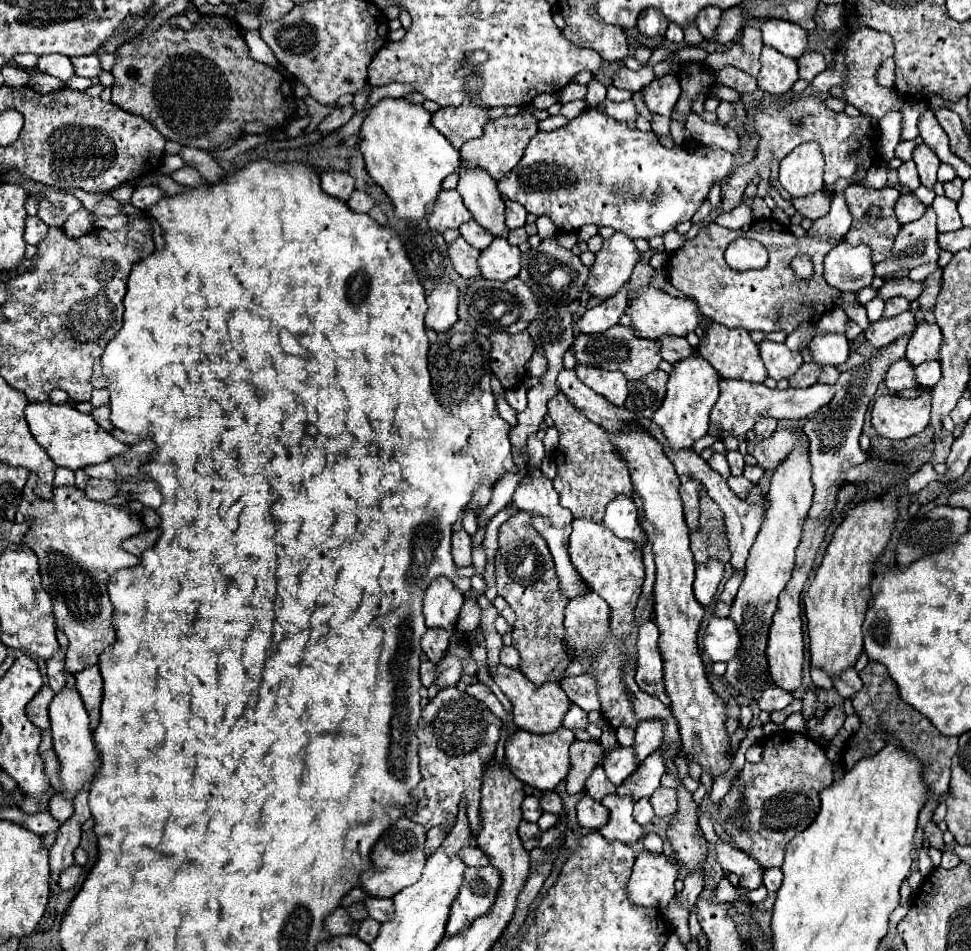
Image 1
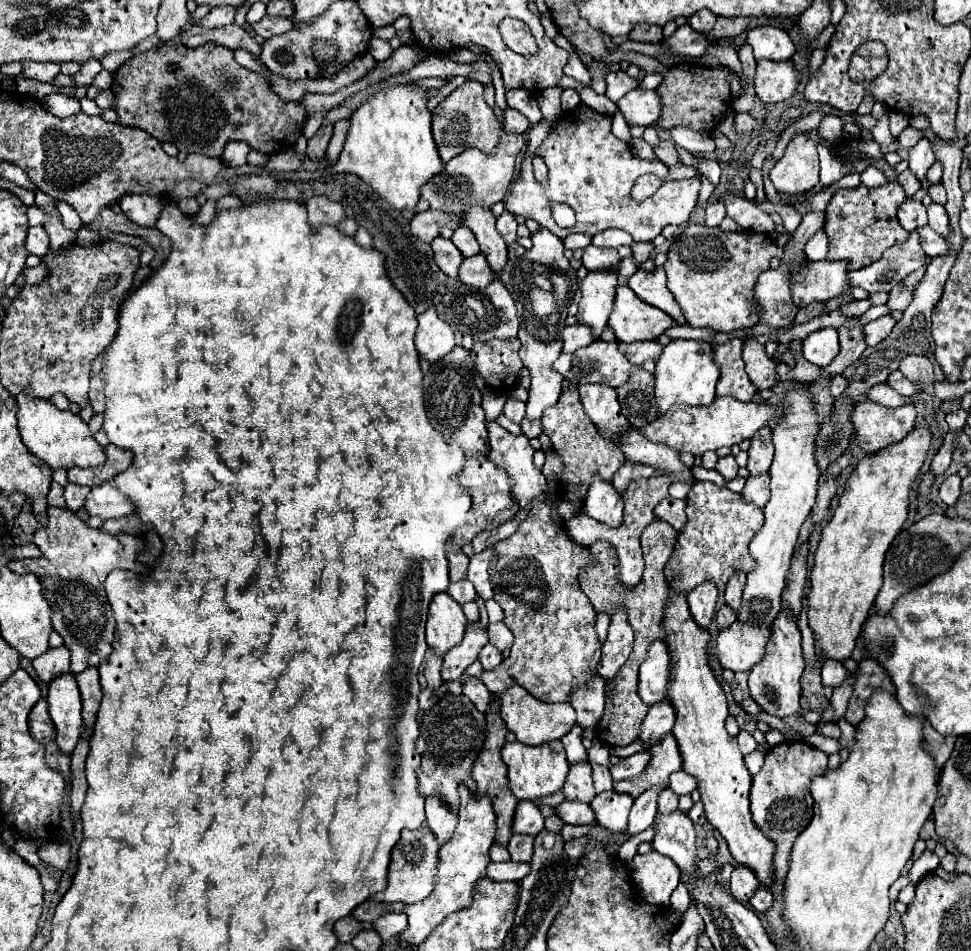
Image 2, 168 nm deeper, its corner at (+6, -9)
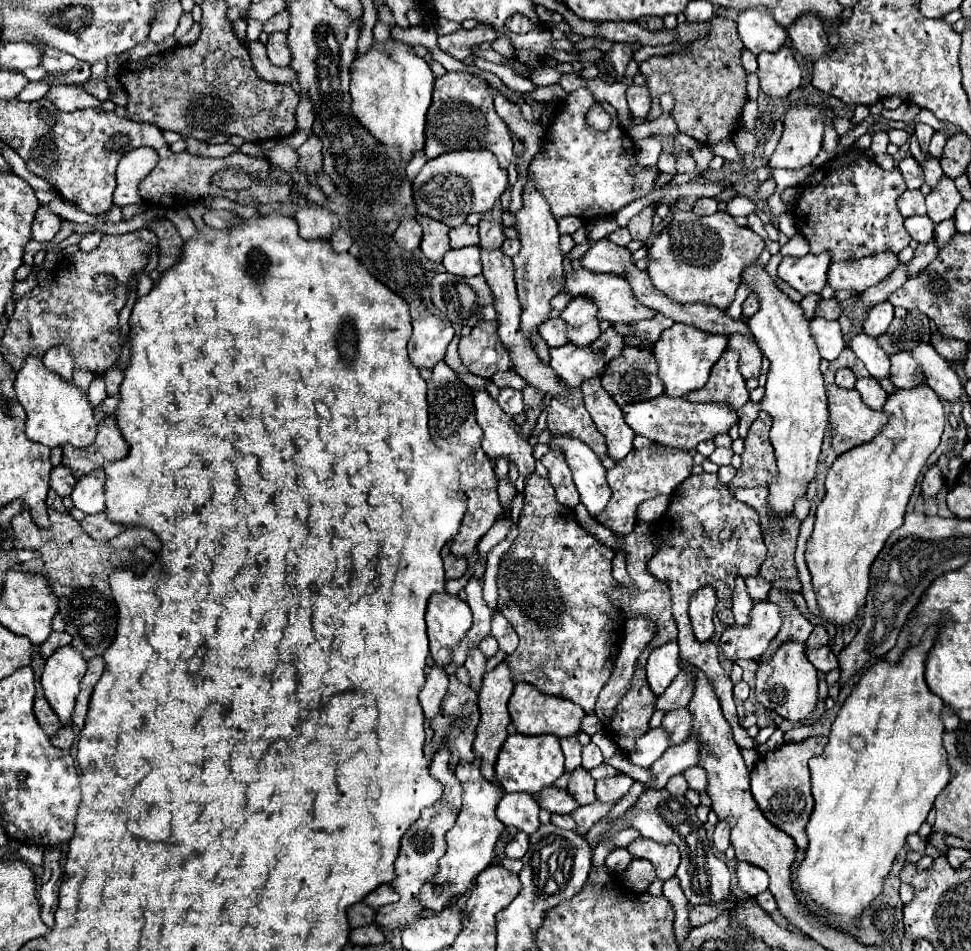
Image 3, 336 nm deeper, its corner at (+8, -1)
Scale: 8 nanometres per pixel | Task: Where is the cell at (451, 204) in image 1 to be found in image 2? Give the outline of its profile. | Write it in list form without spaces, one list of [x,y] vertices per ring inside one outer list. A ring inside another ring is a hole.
[[[427,210],[427,212],[419,212],[413,216],[413,220],[409,222],[411,226],[411,234],[417,238],[417,240],[425,240],[425,242],[431,242],[433,238],[439,236],[441,228],[443,226],[449,226],[449,228],[459,228],[459,220],[451,214],[445,214],[445,212],[437,212],[437,210]]]

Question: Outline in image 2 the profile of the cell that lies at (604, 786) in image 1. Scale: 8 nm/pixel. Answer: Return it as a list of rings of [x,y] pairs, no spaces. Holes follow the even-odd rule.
[[[591,764],[593,768],[593,782],[595,782],[595,792],[601,794],[605,790],[613,790],[613,778],[611,778],[611,772],[605,768],[605,766],[599,766],[599,764]]]

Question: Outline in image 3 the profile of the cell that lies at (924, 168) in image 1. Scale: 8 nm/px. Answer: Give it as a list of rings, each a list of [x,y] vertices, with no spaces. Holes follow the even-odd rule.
[[[917,124],[915,126],[915,136],[917,136],[917,142],[919,142],[919,146],[921,146],[921,150],[927,154],[927,148],[929,148],[929,140],[931,140],[931,136],[933,136],[933,128],[931,126],[927,126],[927,124]]]

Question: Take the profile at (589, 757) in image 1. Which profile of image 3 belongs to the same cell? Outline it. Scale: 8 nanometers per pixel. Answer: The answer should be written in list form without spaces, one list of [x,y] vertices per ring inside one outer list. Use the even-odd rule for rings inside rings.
[[[575,768],[571,774],[571,780],[569,780],[569,786],[567,786],[567,792],[579,800],[579,804],[591,804],[595,802],[595,780],[593,776],[583,768]]]

